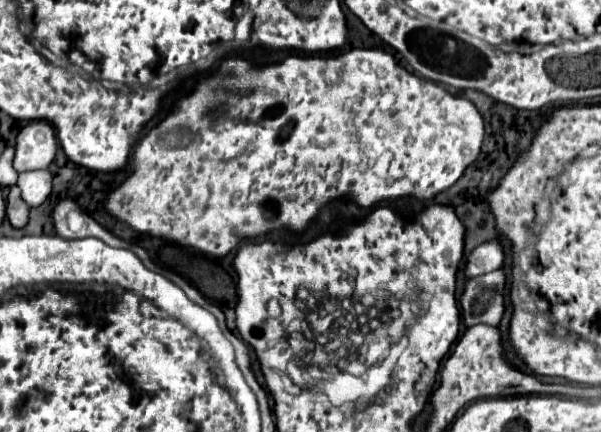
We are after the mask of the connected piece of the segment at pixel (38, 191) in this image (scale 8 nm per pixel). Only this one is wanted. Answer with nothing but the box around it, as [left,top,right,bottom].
[17,170,51,206]

